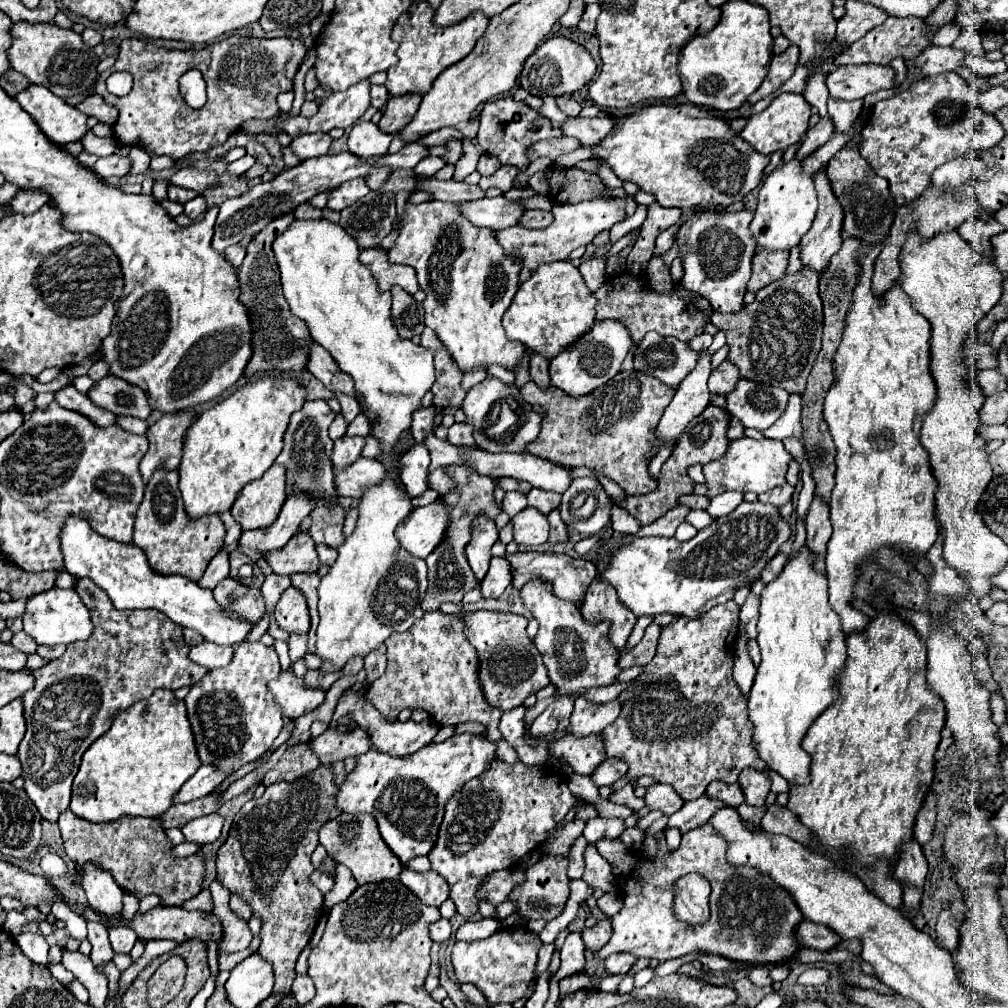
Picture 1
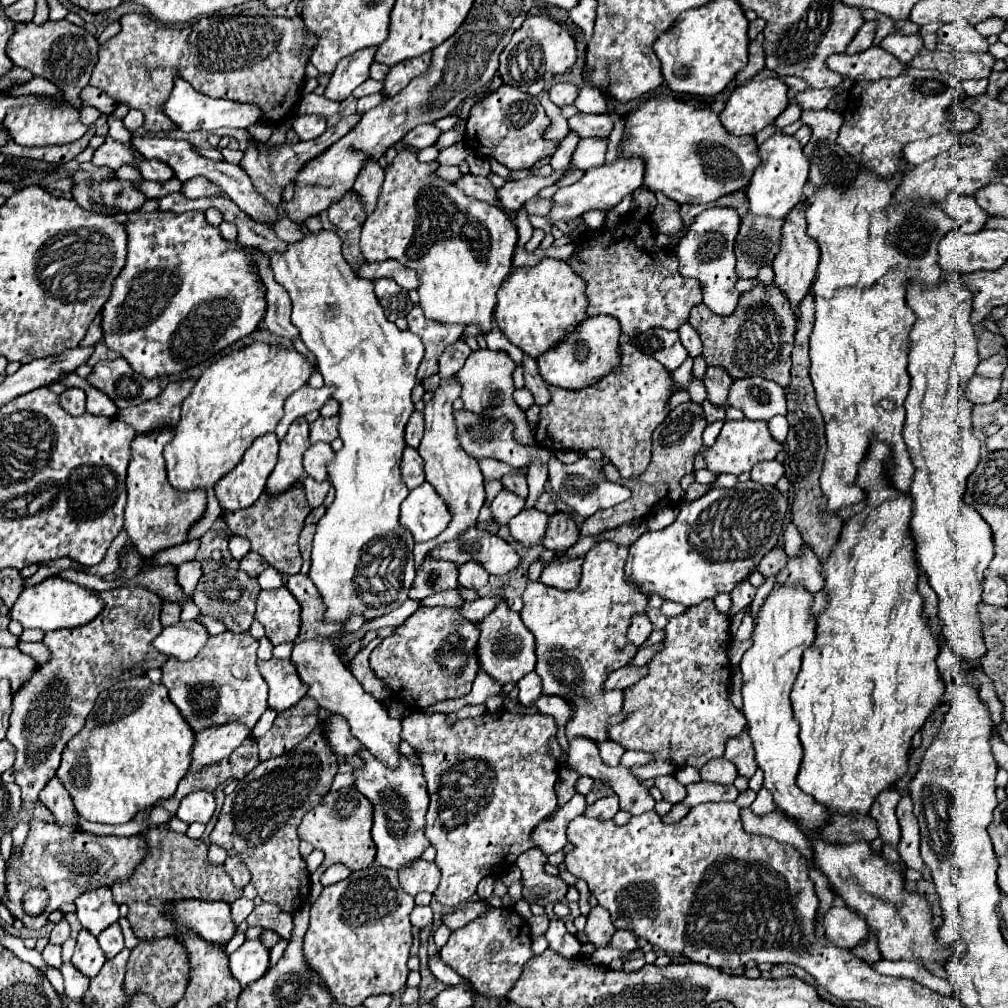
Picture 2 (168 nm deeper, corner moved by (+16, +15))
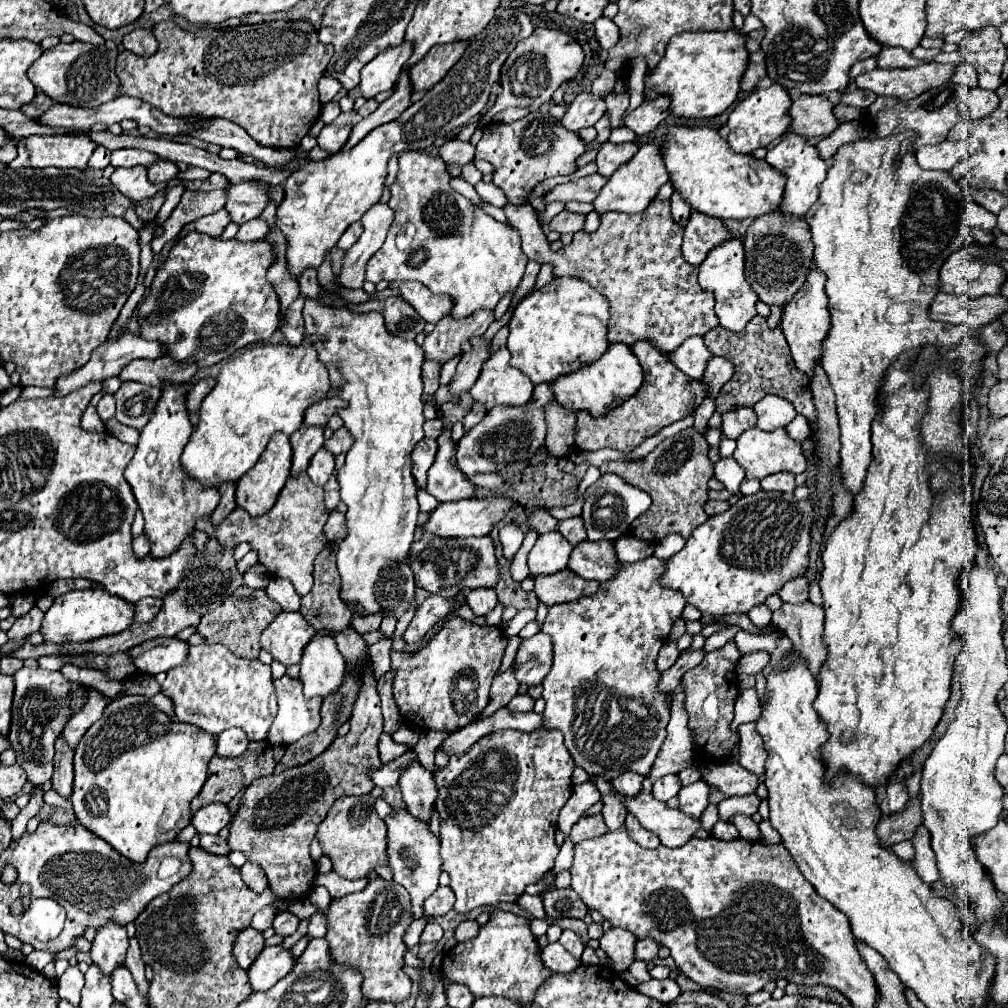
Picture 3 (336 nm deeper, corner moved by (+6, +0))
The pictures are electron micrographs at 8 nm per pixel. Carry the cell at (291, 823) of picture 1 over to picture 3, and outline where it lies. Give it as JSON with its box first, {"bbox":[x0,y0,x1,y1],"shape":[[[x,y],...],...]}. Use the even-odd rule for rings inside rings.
{"bbox":[228,626,382,900],"shape":[[[348,626],[342,632],[318,630],[318,634],[332,634],[340,654],[344,656],[350,672],[358,674],[360,692],[354,702],[350,716],[350,732],[346,736],[334,738],[330,748],[306,762],[304,766],[290,768],[282,774],[272,774],[254,780],[238,804],[238,816],[230,828],[228,844],[230,850],[238,850],[246,860],[262,866],[268,878],[268,886],[278,896],[278,900],[304,900],[314,888],[316,862],[310,858],[310,842],[314,838],[316,826],[324,820],[330,806],[342,796],[368,794],[374,784],[368,776],[370,768],[380,768],[378,758],[378,738],[382,734],[382,714],[380,698],[376,692],[376,680],[372,676],[372,662],[368,654],[368,644],[364,638]]]}

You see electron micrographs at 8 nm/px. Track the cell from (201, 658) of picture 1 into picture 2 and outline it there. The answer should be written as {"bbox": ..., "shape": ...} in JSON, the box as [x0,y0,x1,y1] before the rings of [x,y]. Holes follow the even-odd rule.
{"bbox":[152,621,210,661],"shape":[[[178,621],[164,627],[162,633],[152,641],[152,645],[160,653],[188,661],[196,657],[198,649],[204,647],[204,641],[208,641],[208,637],[210,635],[198,621]]]}

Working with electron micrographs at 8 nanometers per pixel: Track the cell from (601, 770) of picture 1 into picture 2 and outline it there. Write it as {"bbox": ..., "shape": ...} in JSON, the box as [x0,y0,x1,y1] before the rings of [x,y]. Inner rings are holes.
{"bbox":[598,741,626,767],"shape":[[[606,741],[604,745],[598,745],[598,747],[600,747],[600,757],[606,765],[610,765],[610,767],[620,765],[620,759],[626,751],[622,745],[616,745],[616,741]]]}

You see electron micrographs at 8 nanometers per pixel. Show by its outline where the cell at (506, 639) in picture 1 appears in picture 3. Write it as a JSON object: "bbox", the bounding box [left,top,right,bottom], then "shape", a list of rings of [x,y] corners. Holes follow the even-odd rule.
{"bbox":[514,634,552,686],"shape":[[[546,634],[524,638],[514,660],[514,676],[520,684],[538,686],[552,666],[552,640]]]}

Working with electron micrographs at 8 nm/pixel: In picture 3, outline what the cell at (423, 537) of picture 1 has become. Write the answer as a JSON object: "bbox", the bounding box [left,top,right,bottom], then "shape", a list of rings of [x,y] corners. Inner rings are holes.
{"bbox":[422,496,512,538],"shape":[[[498,496],[498,498],[474,498],[474,500],[458,500],[458,502],[444,502],[438,504],[434,512],[430,512],[428,520],[422,524],[422,532],[440,536],[440,538],[470,538],[470,536],[486,536],[494,528],[496,522],[504,520],[506,510],[512,506],[512,500]]]}

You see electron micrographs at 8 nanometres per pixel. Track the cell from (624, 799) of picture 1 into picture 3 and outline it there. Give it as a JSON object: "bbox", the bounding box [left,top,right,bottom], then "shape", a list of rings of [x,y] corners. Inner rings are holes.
{"bbox":[570,814,608,844],"shape":[[[602,814],[584,816],[584,818],[580,818],[580,820],[572,826],[572,830],[570,830],[570,840],[572,840],[574,844],[578,844],[578,842],[582,842],[582,840],[586,840],[586,838],[594,838],[594,836],[600,836],[600,834],[604,834],[604,832],[608,832],[608,830],[606,830],[606,824],[604,824],[604,820],[602,820]]]}

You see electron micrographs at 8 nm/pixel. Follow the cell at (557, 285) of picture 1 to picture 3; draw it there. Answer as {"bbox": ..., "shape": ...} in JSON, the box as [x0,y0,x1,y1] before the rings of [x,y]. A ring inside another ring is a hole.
{"bbox":[508,278,608,384],"shape":[[[554,278],[550,284],[528,294],[512,314],[508,324],[508,350],[514,368],[522,370],[532,384],[550,384],[554,378],[578,370],[582,364],[606,352],[608,316],[608,300],[588,282],[578,278]]]}

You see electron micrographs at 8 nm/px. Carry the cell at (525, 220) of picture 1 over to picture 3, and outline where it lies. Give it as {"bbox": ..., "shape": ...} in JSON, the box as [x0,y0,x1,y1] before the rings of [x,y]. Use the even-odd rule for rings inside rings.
{"bbox":[550,210,584,234],"shape":[[[562,210],[558,216],[550,220],[550,230],[556,230],[558,234],[576,234],[582,230],[584,216],[582,214],[572,214],[568,210]]]}

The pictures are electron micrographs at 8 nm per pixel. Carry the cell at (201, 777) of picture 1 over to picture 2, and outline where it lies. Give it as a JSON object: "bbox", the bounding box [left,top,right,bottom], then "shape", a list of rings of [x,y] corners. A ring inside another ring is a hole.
{"bbox":[190,723,252,771],"shape":[[[224,723],[212,725],[196,735],[196,745],[192,749],[192,765],[190,771],[200,771],[206,765],[212,765],[224,757],[228,757],[246,737],[250,737],[252,729],[242,723]]]}

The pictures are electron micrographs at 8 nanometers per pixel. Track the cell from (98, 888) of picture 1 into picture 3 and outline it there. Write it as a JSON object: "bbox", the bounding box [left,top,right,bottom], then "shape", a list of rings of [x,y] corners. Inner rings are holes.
{"bbox":[90,922,128,977],"shape":[[[108,922],[96,930],[96,938],[90,948],[92,962],[100,966],[102,973],[111,977],[114,968],[125,965],[128,934],[122,924]]]}

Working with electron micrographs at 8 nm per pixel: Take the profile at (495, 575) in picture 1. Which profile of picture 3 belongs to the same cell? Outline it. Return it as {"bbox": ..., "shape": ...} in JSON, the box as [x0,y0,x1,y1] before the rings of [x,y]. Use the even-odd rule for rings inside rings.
{"bbox":[466,588,496,616],"shape":[[[494,588],[468,590],[466,604],[472,608],[476,616],[486,616],[496,606],[496,590]]]}

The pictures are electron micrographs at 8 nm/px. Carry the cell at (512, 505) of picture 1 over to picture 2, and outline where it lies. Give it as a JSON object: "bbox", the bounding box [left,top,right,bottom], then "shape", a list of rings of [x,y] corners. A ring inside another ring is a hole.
{"bbox":[490,489,524,525],"shape":[[[502,489],[496,499],[490,503],[490,511],[492,511],[492,519],[498,525],[508,525],[508,521],[518,515],[524,507],[524,501],[520,501],[520,497],[512,497],[512,493],[508,493],[506,489]]]}

